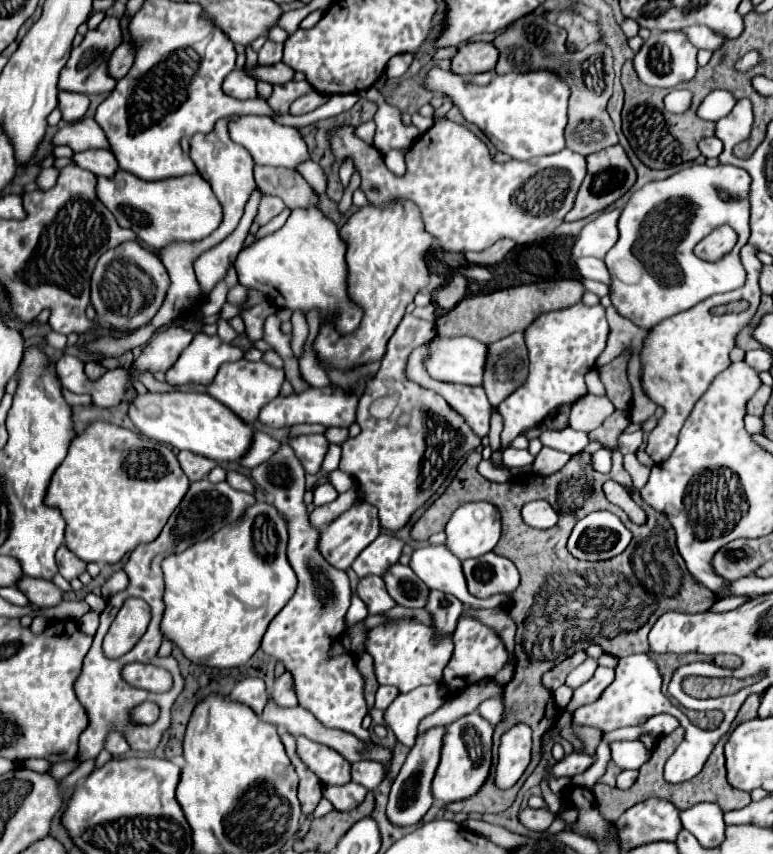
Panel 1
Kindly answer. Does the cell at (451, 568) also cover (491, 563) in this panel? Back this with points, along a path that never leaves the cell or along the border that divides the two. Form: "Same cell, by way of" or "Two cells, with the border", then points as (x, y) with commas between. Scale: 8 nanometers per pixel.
Two cells, with the border (462, 561), (462, 569), (466, 578), (468, 591), (474, 597), (476, 597), (476, 599), (488, 599), (494, 595), (502, 593), (512, 594)

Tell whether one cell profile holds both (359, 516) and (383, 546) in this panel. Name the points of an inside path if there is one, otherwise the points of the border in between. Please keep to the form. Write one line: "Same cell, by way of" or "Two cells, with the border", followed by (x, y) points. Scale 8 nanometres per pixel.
Two cells, with the border (351, 567), (357, 556), (360, 556), (361, 552), (364, 552), (365, 548), (368, 548), (369, 544), (372, 544), (379, 534), (382, 534)

